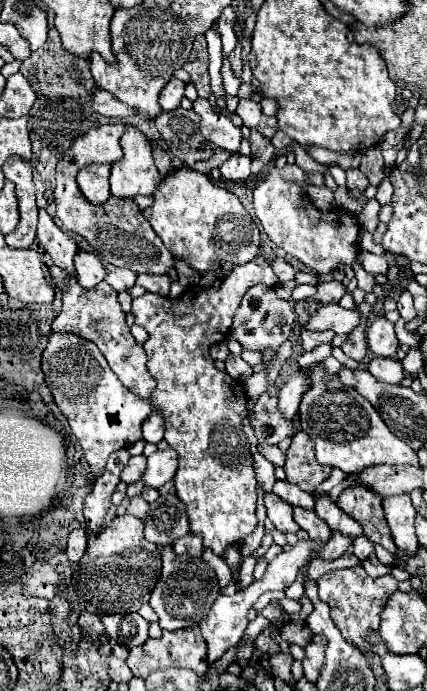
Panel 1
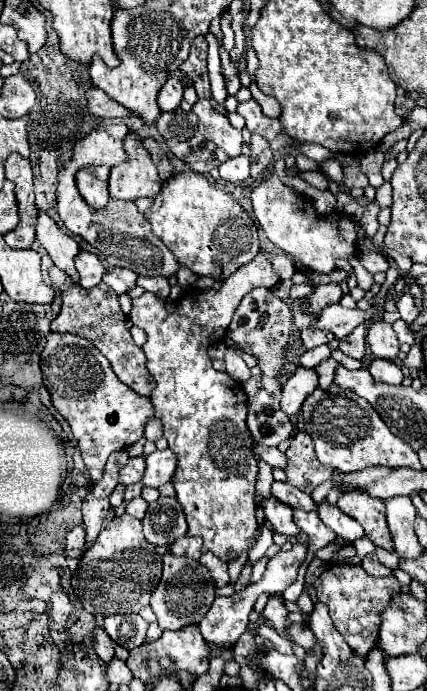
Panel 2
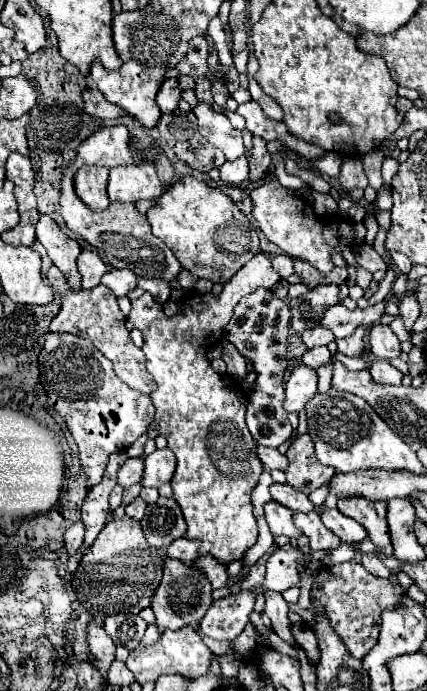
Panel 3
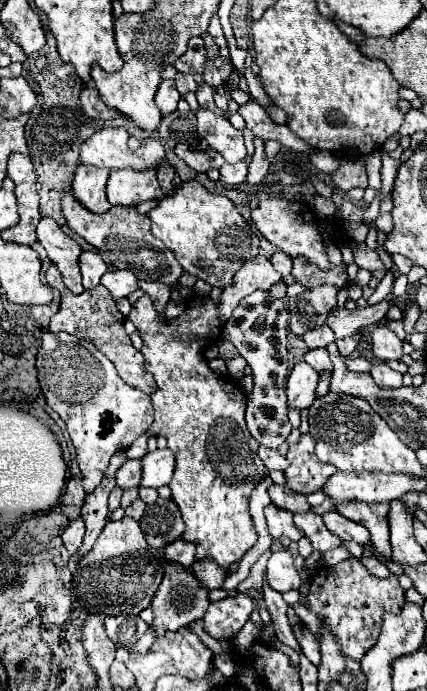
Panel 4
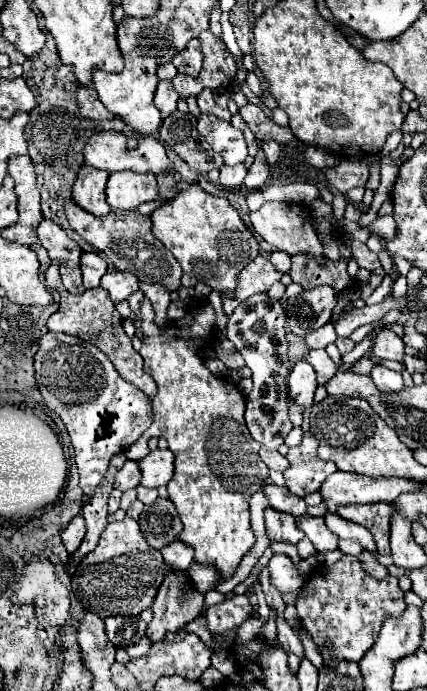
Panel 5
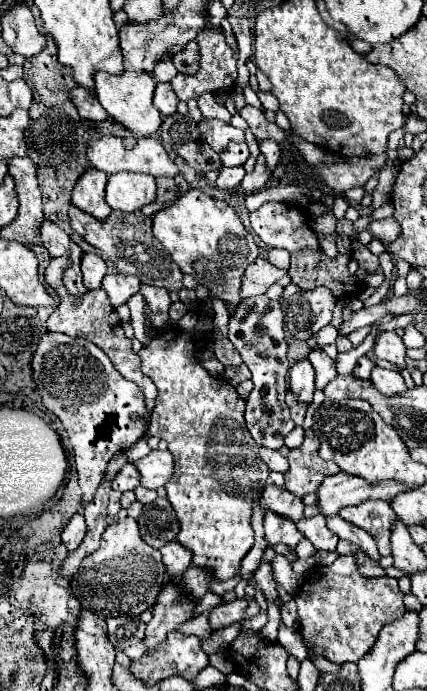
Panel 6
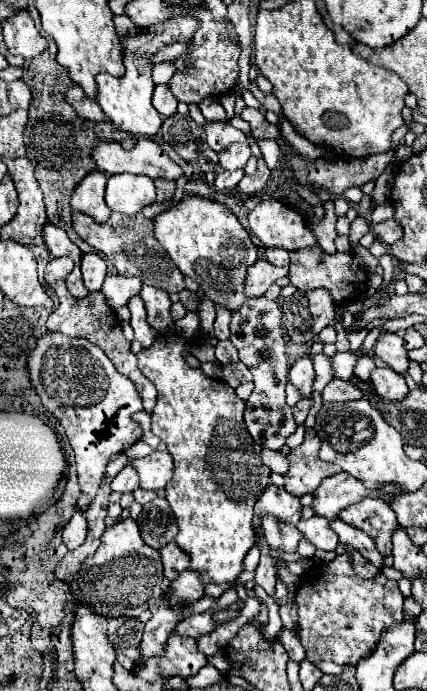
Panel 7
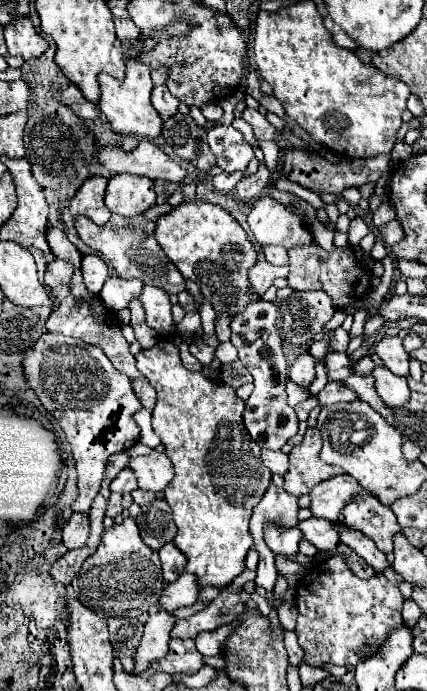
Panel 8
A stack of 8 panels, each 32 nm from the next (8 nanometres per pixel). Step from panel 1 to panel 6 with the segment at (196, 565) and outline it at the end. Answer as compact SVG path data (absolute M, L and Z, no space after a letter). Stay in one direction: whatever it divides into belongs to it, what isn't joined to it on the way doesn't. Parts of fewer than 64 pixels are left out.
M170 582L158 596L158 602L152 608L152 620L146 624L144 644L146 650L154 650L160 642L164 642L166 634L176 630L178 624L192 618L192 610L196 600L182 596L176 586Z

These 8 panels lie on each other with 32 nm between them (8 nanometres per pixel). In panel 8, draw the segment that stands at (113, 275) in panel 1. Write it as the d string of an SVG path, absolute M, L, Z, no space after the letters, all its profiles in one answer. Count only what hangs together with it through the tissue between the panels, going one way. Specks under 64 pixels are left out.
M110 276L98 296L102 298L104 306L108 306L108 310L118 312L122 308L128 308L130 300L140 296L142 286L144 284L140 280L122 280L118 276Z

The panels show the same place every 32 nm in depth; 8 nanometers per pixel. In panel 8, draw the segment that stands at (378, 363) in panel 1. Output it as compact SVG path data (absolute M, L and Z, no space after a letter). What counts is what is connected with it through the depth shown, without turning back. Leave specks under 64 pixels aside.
M376 366L372 370L376 378L376 390L388 408L400 408L410 398L410 388L406 378L394 376L386 366Z

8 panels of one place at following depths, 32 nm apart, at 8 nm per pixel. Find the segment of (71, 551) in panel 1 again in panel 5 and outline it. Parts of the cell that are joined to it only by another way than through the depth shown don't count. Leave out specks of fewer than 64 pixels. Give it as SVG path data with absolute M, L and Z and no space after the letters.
M78 514L70 520L70 524L66 526L66 530L62 532L62 542L66 546L66 550L72 554L78 550L78 546L82 544L84 540L84 534L86 534L86 526L84 526L84 518Z

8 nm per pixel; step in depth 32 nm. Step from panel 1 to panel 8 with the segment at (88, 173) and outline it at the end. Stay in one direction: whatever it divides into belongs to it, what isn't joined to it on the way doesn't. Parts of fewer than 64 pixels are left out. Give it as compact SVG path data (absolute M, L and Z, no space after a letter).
M92 176L80 186L76 196L70 200L70 212L74 218L86 216L98 226L104 226L110 220L112 214L104 204L106 182L108 180L102 176Z

